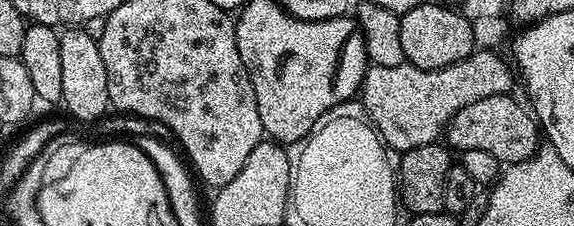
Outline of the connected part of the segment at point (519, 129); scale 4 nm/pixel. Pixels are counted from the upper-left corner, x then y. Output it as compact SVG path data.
M511 94L485 96L485 100L477 100L453 116L445 131L446 145L459 152L481 148L481 152L497 156L500 164L529 160L541 148L541 127L534 113L524 106Z

